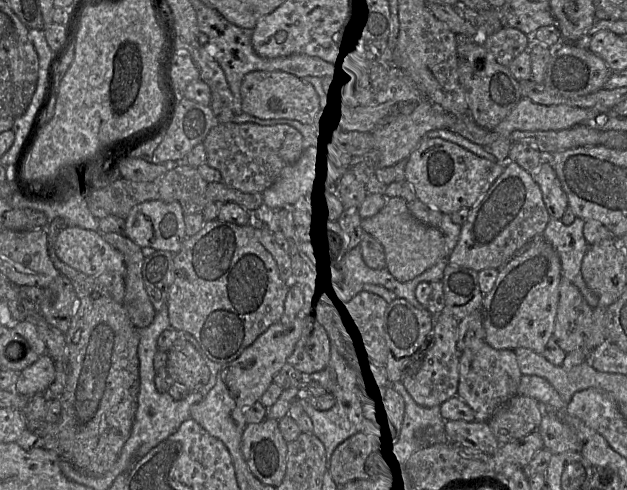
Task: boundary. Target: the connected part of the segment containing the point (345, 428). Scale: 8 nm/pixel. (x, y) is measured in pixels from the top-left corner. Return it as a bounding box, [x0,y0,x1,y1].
[301,400,356,472]

